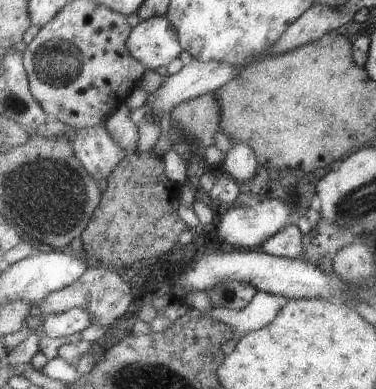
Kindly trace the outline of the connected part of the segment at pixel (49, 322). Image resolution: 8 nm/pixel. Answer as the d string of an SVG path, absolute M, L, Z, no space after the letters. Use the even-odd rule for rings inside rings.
M76 307L57 315L48 315L43 322L43 332L47 336L62 338L72 336L76 332L81 333L92 325L91 314L82 307Z

